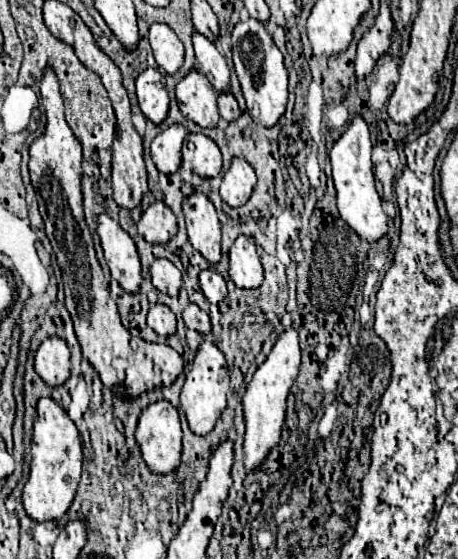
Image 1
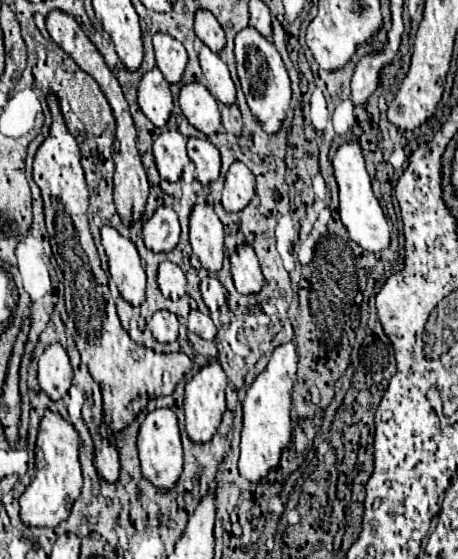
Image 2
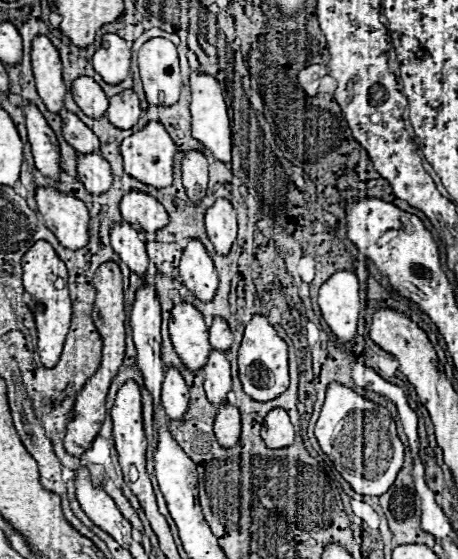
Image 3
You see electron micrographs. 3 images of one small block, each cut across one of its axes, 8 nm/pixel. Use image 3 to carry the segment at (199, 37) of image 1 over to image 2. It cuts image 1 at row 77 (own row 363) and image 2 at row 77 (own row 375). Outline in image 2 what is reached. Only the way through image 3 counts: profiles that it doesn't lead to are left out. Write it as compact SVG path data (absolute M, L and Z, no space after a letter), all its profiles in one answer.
M202 46L198 52L202 74L204 74L204 84L216 96L222 104L234 104L236 102L236 88L230 78L226 62L212 52L208 46Z

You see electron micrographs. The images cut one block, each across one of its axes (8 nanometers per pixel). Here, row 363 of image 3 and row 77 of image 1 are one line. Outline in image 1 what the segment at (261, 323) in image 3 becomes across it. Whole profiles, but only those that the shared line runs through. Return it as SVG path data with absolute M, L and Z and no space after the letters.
M250 18L234 26L232 56L234 56L234 68L236 68L252 120L268 128L274 126L278 118L284 114L284 108L288 102L288 70L284 66L282 52L278 50L278 46L274 44L272 36L266 32L260 20Z

